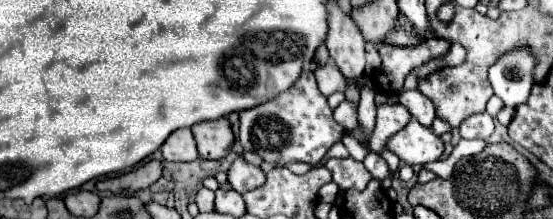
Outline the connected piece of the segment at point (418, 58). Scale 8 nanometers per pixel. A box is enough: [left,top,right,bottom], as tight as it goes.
[376,36,450,92]

